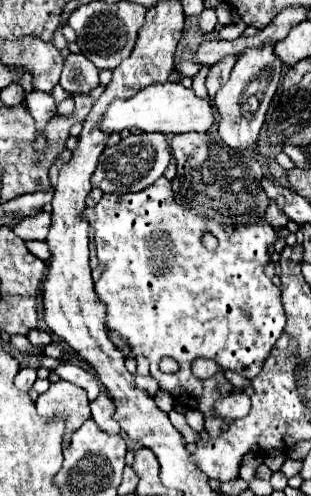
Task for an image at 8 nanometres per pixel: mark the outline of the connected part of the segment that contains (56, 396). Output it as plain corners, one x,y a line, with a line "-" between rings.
58,381
58,383
50,385
50,389
38,397
36,407
38,407
38,413
46,415
46,417
54,417
60,411
72,411
72,419
68,419
68,425
72,423
74,431
86,419
90,419
86,391
68,381

